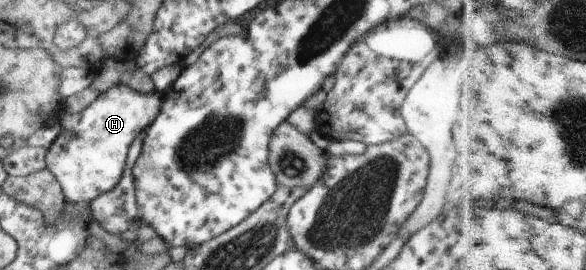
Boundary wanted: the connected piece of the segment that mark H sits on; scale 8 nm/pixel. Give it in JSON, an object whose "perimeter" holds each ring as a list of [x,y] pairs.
{"perimeter":[[[117,84],[101,93],[80,113],[60,117],[60,133],[47,150],[46,169],[57,177],[68,202],[88,205],[122,179],[132,141],[156,119],[163,104],[162,91],[143,93]]]}

